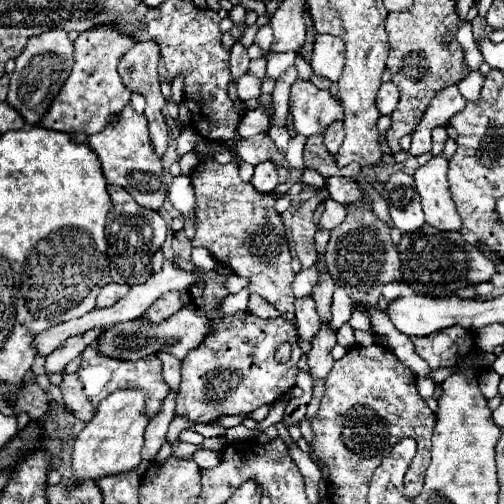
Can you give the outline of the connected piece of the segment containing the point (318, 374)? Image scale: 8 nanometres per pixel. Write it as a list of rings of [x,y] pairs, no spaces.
[[[322,324],[316,340],[312,340],[312,350],[308,352],[308,366],[312,380],[326,380],[334,358],[330,356],[330,348],[336,344],[336,332],[330,332],[328,324]]]

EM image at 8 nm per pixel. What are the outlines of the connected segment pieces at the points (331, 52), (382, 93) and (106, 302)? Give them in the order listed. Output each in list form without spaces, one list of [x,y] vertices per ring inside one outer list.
[[[318,34],[314,42],[314,54],[312,54],[312,70],[332,82],[336,82],[342,76],[344,68],[344,42],[330,34]]]
[[[394,82],[382,84],[380,90],[378,90],[378,96],[376,96],[378,110],[380,110],[382,114],[390,114],[390,112],[396,108],[396,104],[398,104],[398,96],[400,96],[400,94],[398,94],[398,88],[396,88]]]
[[[112,282],[106,284],[100,290],[98,298],[96,298],[96,308],[110,308],[110,306],[114,306],[128,292],[128,288],[130,286],[126,286],[126,284],[112,284]]]

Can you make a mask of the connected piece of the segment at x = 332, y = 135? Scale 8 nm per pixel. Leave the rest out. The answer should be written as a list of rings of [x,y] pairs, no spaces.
[[[342,122],[332,124],[332,126],[324,132],[324,144],[326,144],[326,148],[328,148],[328,152],[330,152],[330,154],[338,154],[340,146],[342,146],[342,140],[344,140]]]

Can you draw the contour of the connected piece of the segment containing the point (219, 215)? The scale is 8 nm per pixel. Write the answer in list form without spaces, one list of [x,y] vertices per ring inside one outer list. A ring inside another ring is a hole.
[[[204,158],[192,172],[192,184],[198,202],[198,228],[192,238],[194,248],[206,248],[214,260],[234,274],[248,278],[248,290],[260,294],[280,314],[294,312],[290,268],[292,256],[288,250],[284,222],[276,212],[276,194],[262,194],[250,182],[244,182],[238,174],[238,164],[220,164],[212,158]]]

